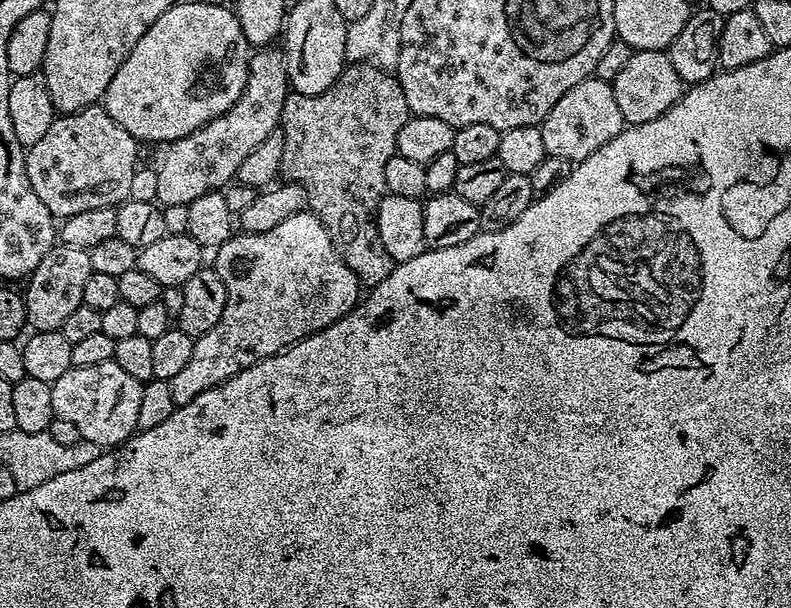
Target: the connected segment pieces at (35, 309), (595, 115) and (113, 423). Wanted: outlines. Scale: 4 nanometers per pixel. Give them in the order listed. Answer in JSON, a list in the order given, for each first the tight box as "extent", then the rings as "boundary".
[{"extent":[22,243,92,332],"boundary":[[[61,243],[52,247],[46,258],[42,258],[42,262],[38,262],[38,266],[28,275],[22,288],[27,327],[37,332],[59,332],[66,317],[82,304],[82,294],[92,272],[89,250],[78,250],[78,246]]]},{"extent":[538,78,626,162],"boundary":[[[589,78],[578,82],[574,90],[566,90],[566,94],[558,98],[554,110],[546,114],[546,118],[538,127],[547,155],[579,162],[590,158],[594,150],[602,150],[606,142],[618,138],[618,134],[624,131],[626,125],[622,118],[622,110],[618,110],[618,101],[614,99],[611,83]]]},{"extent":[52,360,144,450],"boundary":[[[115,360],[102,362],[102,366],[82,366],[71,368],[62,378],[52,381],[54,394],[54,414],[56,418],[66,418],[78,429],[82,440],[100,445],[101,449],[111,450],[123,444],[137,431],[138,409],[142,403],[144,384],[130,378]]]}]

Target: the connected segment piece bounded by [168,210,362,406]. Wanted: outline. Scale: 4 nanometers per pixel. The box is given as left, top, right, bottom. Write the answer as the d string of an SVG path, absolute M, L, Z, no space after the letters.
M310 210L294 214L294 218L286 218L286 222L274 226L274 230L262 230L262 234L233 234L222 247L215 249L214 256L216 273L222 282L226 282L226 310L222 310L218 326L195 337L190 363L173 380L168 381L178 406L194 402L198 394L234 378L234 374L242 374L242 370L274 354L284 352L302 342L302 338L318 330L326 330L350 309L357 307L362 299L360 279L354 270L350 270L350 266L346 266L332 245L326 226L322 226L322 222Z

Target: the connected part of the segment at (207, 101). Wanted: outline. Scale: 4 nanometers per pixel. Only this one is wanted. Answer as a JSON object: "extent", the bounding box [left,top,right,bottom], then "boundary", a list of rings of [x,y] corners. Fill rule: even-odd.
{"extent":[102,3,250,146],"boundary":[[[173,3],[172,7],[157,18],[155,22],[138,38],[138,42],[128,52],[128,57],[118,66],[110,86],[104,91],[102,107],[138,142],[167,146],[178,138],[186,138],[206,122],[226,114],[242,94],[248,84],[248,61],[250,45],[235,11],[228,6],[206,6],[196,4]],[[192,68],[216,68],[216,84],[212,88],[203,88],[199,80],[192,76]]]}

